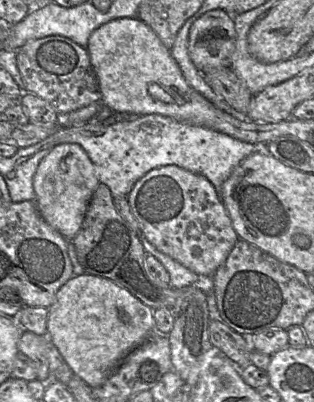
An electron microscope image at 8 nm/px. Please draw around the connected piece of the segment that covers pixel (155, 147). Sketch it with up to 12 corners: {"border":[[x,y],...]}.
{"border":[[167,116],[80,126],[113,198],[175,165],[224,182],[254,145]]}

